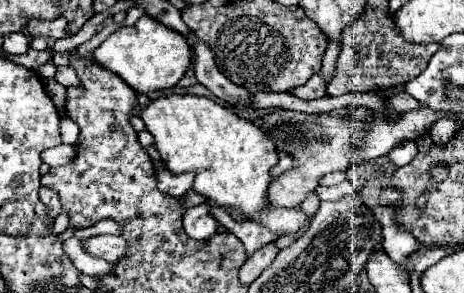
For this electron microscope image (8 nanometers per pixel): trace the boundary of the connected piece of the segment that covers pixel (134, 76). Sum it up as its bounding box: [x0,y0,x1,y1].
[94,16,190,94]

